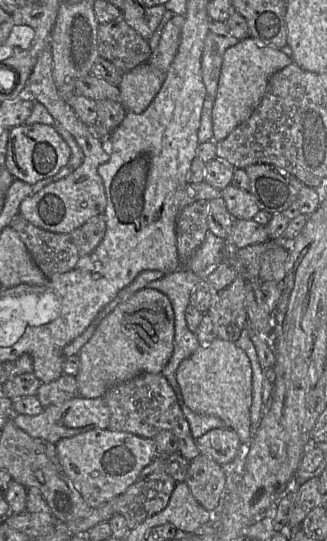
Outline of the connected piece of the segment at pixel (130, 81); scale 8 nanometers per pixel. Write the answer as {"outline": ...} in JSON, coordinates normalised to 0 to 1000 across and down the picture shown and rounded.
{"outline":[[[450,116],[385,133],[364,157],[367,189],[391,207],[440,207],[489,168],[502,146],[505,133]]]}

